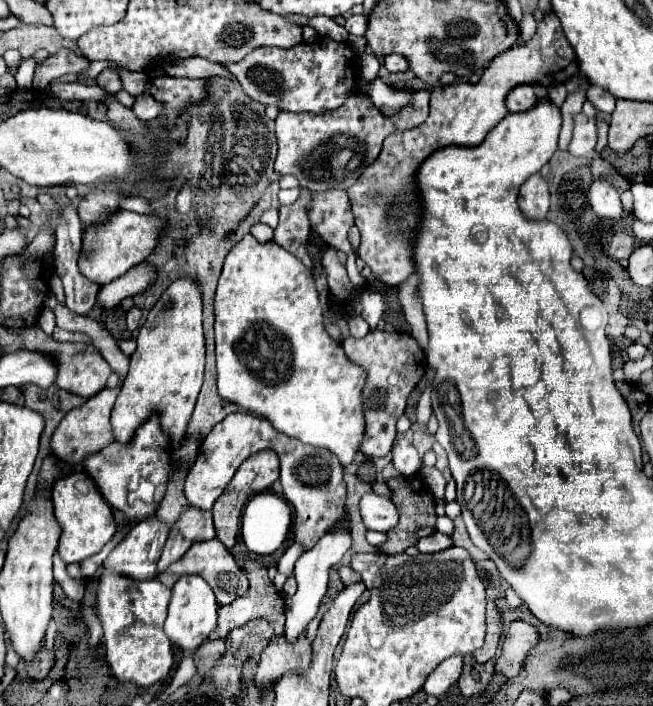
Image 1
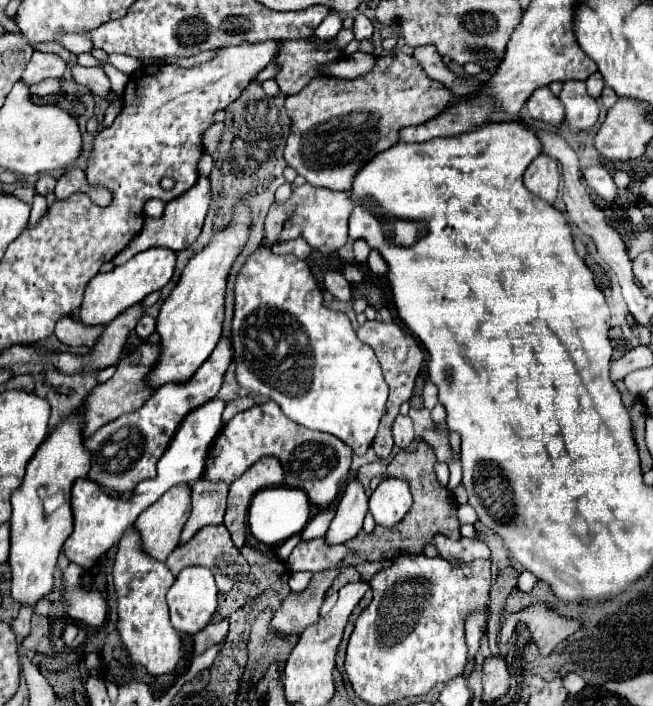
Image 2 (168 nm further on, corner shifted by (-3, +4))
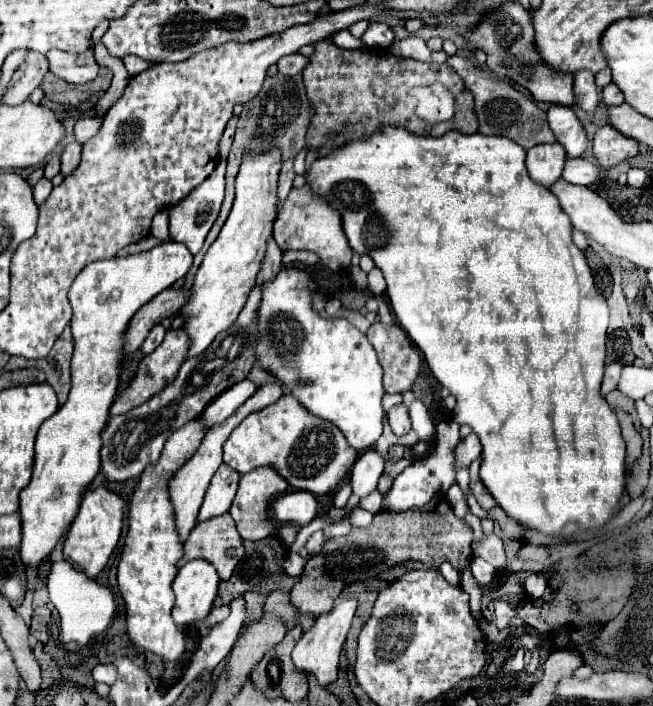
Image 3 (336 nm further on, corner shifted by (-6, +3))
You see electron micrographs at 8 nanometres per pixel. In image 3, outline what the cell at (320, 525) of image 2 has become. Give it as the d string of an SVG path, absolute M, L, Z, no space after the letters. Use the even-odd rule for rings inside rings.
M346 482L346 484L336 492L336 496L334 496L334 506L336 506L336 508L344 508L344 504L348 504L350 496L352 496L352 486L350 486L350 482Z

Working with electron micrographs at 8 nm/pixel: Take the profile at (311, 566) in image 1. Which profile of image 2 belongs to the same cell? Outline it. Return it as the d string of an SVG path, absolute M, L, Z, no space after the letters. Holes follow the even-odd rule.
M353 477L347 483L347 489L337 505L335 517L325 535L325 545L329 547L343 545L345 541L353 539L363 527L365 513L367 513L367 495L363 491L363 485Z

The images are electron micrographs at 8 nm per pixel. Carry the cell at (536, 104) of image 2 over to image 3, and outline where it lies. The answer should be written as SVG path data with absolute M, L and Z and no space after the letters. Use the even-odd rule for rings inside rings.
M552 106L548 122L556 140L566 148L568 158L578 158L588 148L588 136L574 110L568 106Z

